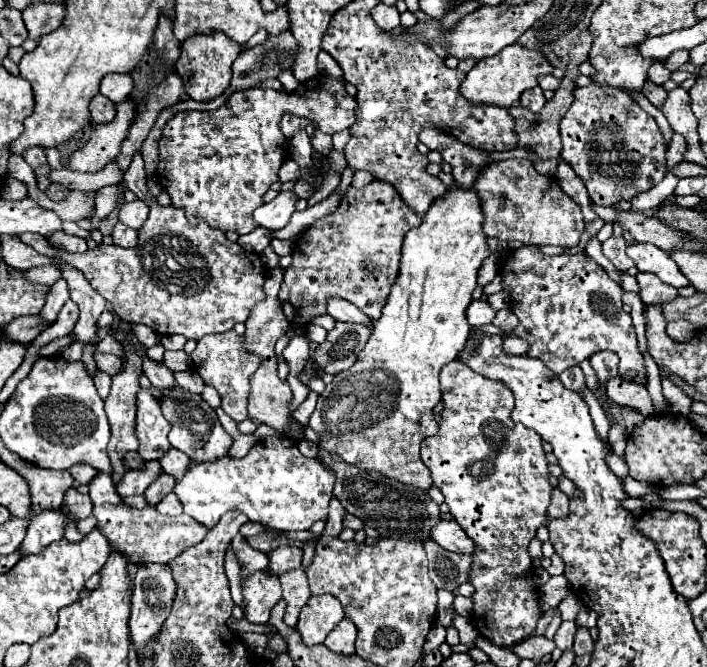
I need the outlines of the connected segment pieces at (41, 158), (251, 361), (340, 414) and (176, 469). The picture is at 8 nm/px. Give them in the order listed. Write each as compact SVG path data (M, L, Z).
M28 149L24 161L26 161L32 169L38 169L38 167L46 165L46 153L44 153L44 149Z
M226 331L222 335L206 335L198 341L196 349L190 355L192 369L204 379L204 383L212 385L222 397L222 409L236 421L244 421L248 417L246 399L248 399L248 377L258 369L260 357L250 355L242 347L242 337L234 331Z
M452 187L442 199L434 201L422 225L406 233L400 273L390 289L382 317L374 323L366 347L358 353L354 365L334 375L332 383L318 395L318 405L308 427L320 437L320 449L338 455L344 463L354 465L360 471L378 471L384 477L424 491L432 487L430 469L420 459L420 443L438 433L438 423L434 419L434 407L440 403L438 373L446 363L458 357L470 335L466 307L478 285L478 269L490 255L482 221L484 215L478 195L472 189Z
M168 449L168 453L160 459L160 465L162 465L162 469L164 469L164 473L172 473L172 475L176 475L176 477L182 477L184 475L184 471L188 469L188 465L190 465L190 457L186 455L186 453L182 453L182 451L178 451L178 449Z

